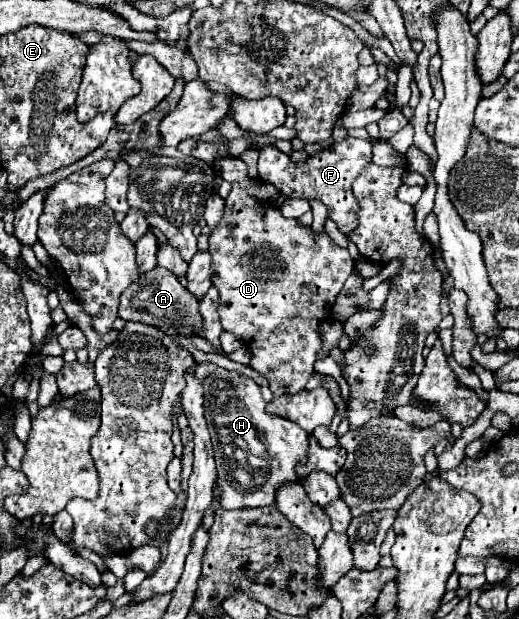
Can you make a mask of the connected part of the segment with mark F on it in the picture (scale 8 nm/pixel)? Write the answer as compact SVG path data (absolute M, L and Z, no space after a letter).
M346 137L342 143L332 143L324 153L310 157L302 165L294 165L290 157L278 151L274 145L266 145L260 149L258 171L260 179L266 183L274 183L286 197L302 197L302 199L320 199L328 207L328 217L338 225L342 233L352 233L354 223L358 221L358 201L354 201L352 181L372 159L372 143L364 139Z

